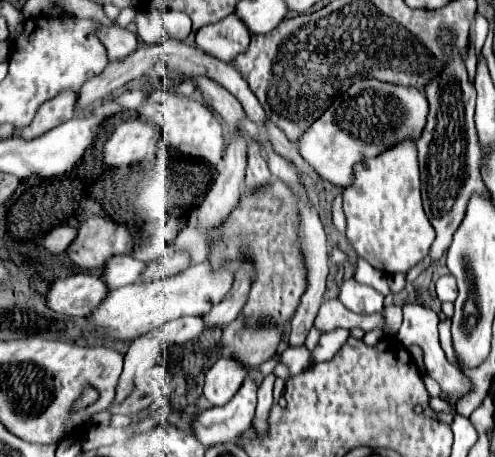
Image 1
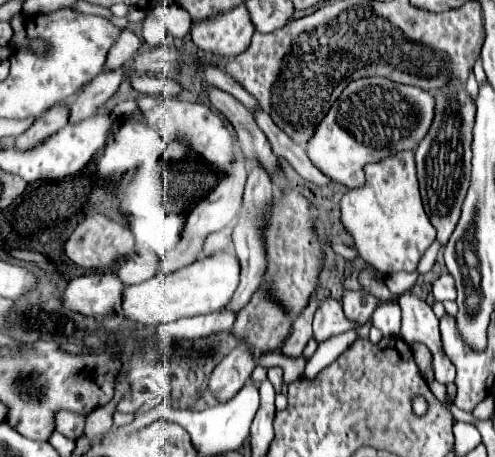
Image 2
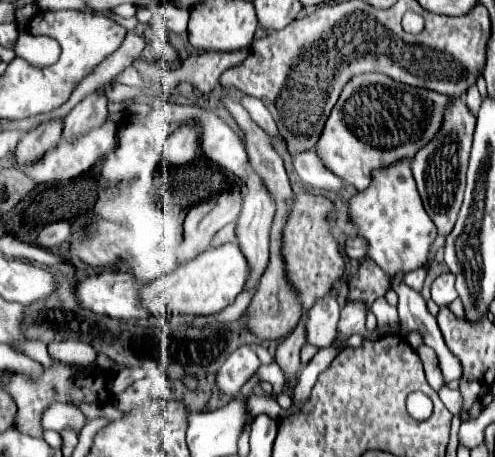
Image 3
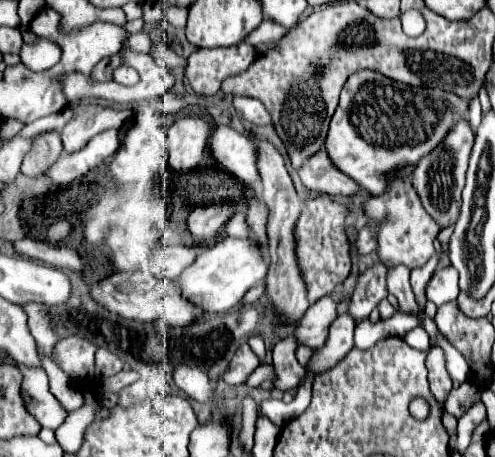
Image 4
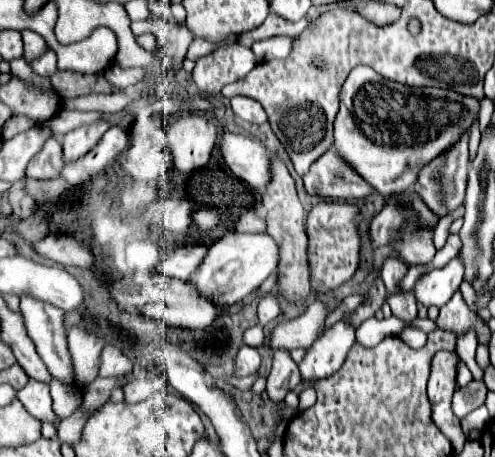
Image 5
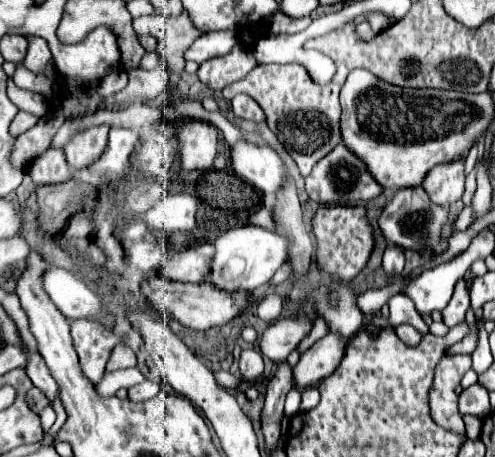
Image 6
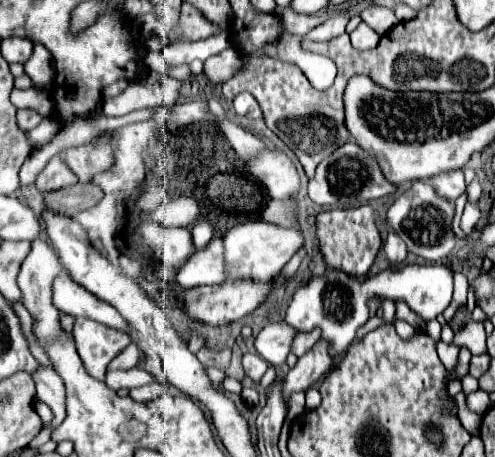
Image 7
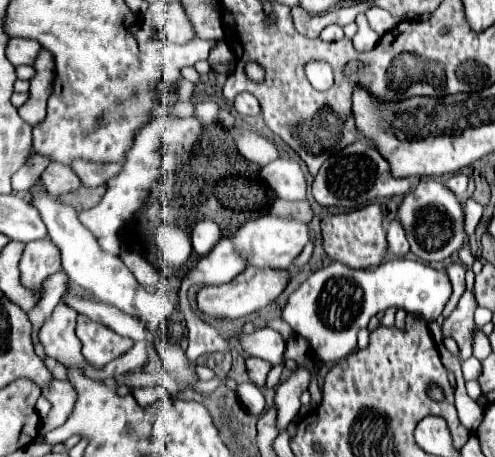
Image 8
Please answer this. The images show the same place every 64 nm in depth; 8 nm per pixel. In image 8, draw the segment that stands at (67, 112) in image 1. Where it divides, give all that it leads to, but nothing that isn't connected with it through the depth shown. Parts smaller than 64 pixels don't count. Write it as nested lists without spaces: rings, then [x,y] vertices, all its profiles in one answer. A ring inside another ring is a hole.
[[[48,164],[48,168],[42,172],[42,182],[46,184],[46,190],[52,196],[62,196],[62,194],[70,194],[80,190],[82,182],[76,176],[76,172],[72,172],[70,166],[64,164]]]

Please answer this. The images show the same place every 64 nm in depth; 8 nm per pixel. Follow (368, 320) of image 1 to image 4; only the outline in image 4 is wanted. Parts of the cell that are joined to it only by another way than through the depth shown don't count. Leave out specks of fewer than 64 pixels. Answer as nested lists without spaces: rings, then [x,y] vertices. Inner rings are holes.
[[[324,296],[306,310],[300,322],[296,322],[292,330],[292,338],[298,344],[318,348],[320,344],[324,344],[328,336],[328,328],[334,318],[336,318],[336,302]]]

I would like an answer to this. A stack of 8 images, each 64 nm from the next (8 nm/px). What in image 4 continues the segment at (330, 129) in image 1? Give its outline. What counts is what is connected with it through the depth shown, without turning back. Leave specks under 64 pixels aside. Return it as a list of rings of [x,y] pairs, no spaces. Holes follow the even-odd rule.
[[[374,70],[354,72],[332,116],[326,150],[330,160],[372,194],[384,194],[390,178],[412,178],[416,164],[444,142],[456,122],[468,116],[468,100],[440,88],[412,88]]]

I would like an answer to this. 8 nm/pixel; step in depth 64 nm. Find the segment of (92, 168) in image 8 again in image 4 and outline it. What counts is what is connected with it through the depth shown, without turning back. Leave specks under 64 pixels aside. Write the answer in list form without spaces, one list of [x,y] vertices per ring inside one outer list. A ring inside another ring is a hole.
[[[80,106],[74,110],[76,116],[62,130],[62,144],[66,154],[74,154],[88,144],[98,132],[108,128],[120,128],[128,120],[126,112],[116,112],[100,106]]]

